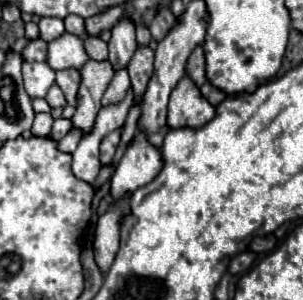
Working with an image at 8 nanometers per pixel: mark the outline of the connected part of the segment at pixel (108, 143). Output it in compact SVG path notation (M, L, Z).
M121 129L109 133L109 135L103 139L103 143L101 143L101 147L99 147L99 151L101 151L99 159L101 159L101 165L103 165L103 167L111 165L113 155L115 155L115 149L117 149L117 145L119 145L119 139L121 139Z

